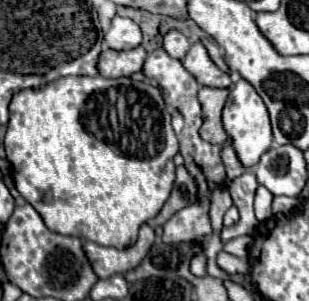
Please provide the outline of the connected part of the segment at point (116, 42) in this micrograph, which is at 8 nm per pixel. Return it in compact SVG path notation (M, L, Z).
M113 17L109 31L105 33L105 43L111 49L133 49L141 43L141 29L129 17Z

